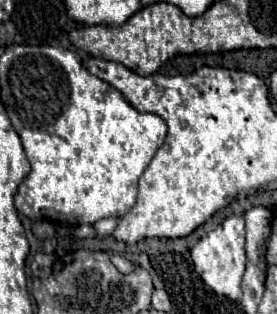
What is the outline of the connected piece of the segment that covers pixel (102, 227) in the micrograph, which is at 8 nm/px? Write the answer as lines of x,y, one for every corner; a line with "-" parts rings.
109,217
109,219
99,219
99,221
93,225
93,229
95,229
95,237
99,237
99,239
109,237
109,235
113,233
115,225
117,225
117,219
113,219
113,217

